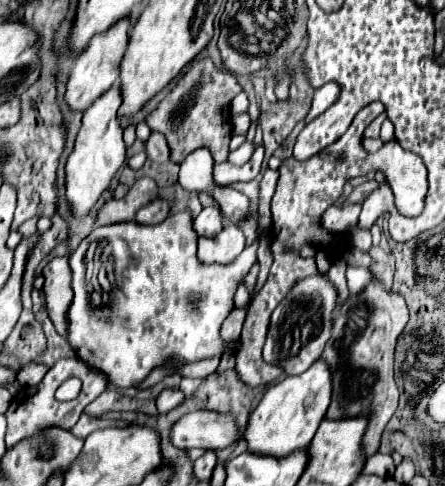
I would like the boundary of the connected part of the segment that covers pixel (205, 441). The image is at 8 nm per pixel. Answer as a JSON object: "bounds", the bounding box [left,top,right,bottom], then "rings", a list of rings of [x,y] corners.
{"bounds":[171,410,239,450],"rings":[[[193,410],[181,416],[171,426],[171,444],[185,448],[203,448],[217,450],[229,446],[239,438],[235,420],[229,414],[213,410]]]}

